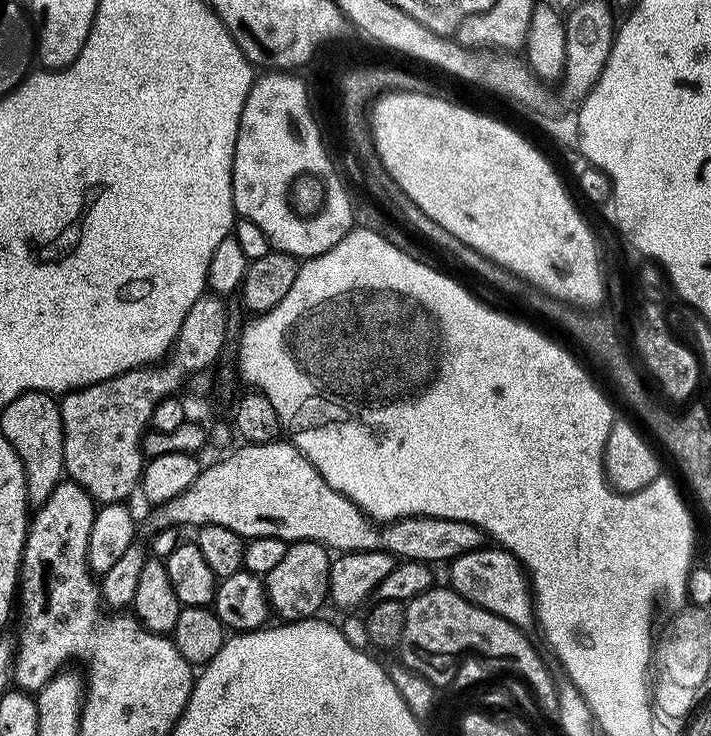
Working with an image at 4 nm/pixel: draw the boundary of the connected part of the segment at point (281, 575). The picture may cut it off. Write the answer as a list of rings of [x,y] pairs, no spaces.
[[[313,540],[293,541],[283,560],[266,573],[264,581],[269,607],[286,622],[311,619],[328,600],[329,570],[332,556],[329,549]]]

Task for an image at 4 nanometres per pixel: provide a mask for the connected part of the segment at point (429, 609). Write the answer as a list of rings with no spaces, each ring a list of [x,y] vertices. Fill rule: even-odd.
[[[434,586],[418,598],[407,601],[405,610],[405,628],[402,630],[398,646],[404,649],[405,660],[412,667],[426,672],[434,680],[444,672],[444,664],[448,664],[448,656],[452,652],[460,652],[463,648],[477,648],[480,652],[492,652],[492,656],[508,656],[508,660],[516,660],[520,668],[524,668],[533,684],[540,689],[544,704],[559,709],[560,694],[558,683],[552,677],[550,669],[544,665],[538,649],[532,645],[529,633],[511,624],[506,618],[494,614],[485,608],[479,608],[474,602],[462,598],[450,586]]]

